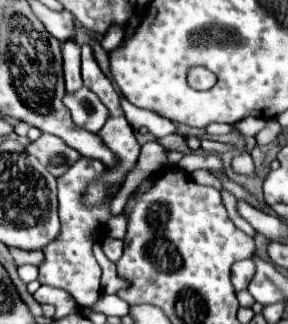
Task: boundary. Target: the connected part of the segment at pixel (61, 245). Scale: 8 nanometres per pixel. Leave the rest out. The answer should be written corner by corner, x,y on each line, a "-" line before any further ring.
80,158
66,174
58,178
58,212
60,212
60,234
42,250
44,260
38,266
38,282
54,288
66,290
82,308
90,308
98,302
100,298
100,266
92,254
92,248
96,244
96,236
102,238
108,220
112,218
110,206
112,200
116,198
120,184
110,184
108,194
102,202
98,204
84,204
84,196
88,192
88,186
92,182
98,182
108,168
100,160
92,158

